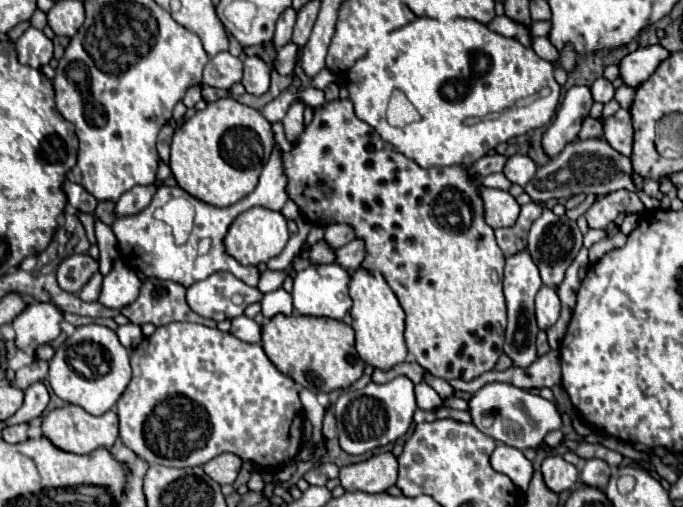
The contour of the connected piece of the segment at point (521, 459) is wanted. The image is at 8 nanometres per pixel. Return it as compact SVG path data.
M497 444L489 462L497 472L509 476L519 490L527 490L529 480L533 476L533 464L523 456L521 450L511 448L507 444Z

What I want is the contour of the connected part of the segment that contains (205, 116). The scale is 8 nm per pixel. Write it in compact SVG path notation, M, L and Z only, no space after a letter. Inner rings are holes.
M219 98L209 102L205 110L199 110L175 132L171 144L171 172L177 184L193 198L225 208L255 190L273 148L271 124L259 110L235 98Z

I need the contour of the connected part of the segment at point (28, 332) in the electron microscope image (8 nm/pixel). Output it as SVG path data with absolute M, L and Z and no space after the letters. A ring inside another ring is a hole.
M35 302L27 306L15 320L13 328L17 332L15 346L17 350L35 356L35 350L41 344L49 344L61 332L59 322L63 320L61 310L49 302Z

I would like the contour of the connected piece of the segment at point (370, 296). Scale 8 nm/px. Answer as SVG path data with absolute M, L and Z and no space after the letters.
M359 268L351 276L349 294L353 300L351 316L353 316L353 330L355 330L355 346L359 358L379 370L391 370L393 366L407 360L407 348L403 340L403 320L405 312L393 294L393 290L387 286L383 276L371 276L365 268Z

